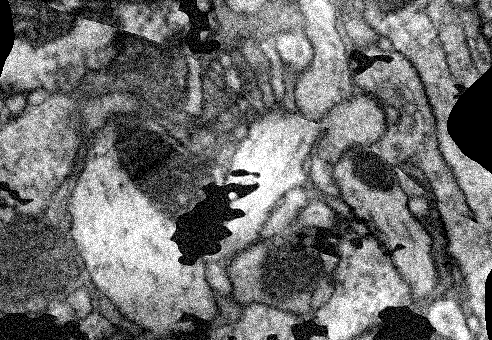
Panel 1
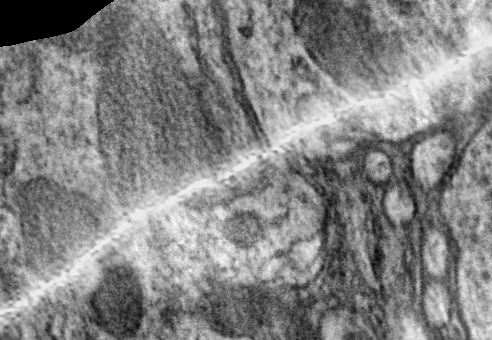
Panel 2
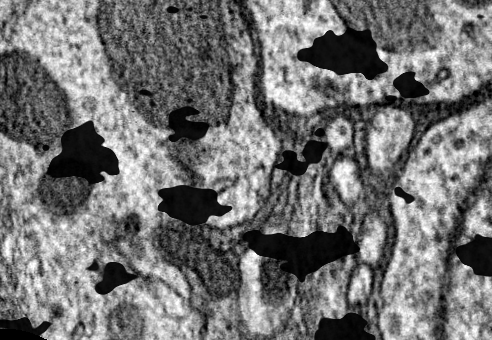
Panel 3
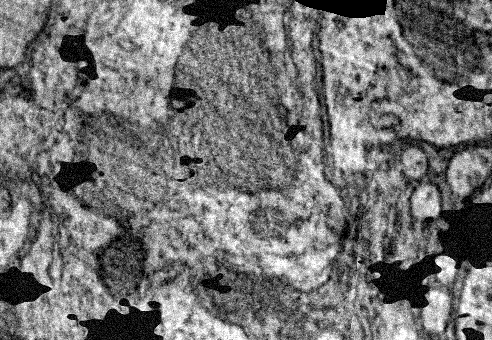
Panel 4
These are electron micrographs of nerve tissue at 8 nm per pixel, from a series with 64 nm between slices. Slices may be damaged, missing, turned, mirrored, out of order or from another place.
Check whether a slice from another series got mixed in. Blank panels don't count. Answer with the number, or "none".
1

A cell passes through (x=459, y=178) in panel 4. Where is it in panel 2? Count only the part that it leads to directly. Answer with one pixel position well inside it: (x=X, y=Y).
(x=432, y=159)

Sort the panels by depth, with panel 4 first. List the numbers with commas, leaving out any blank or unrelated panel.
4, 2, 3

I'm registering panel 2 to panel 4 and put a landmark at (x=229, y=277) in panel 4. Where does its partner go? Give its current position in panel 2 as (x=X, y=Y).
(x=225, y=292)

